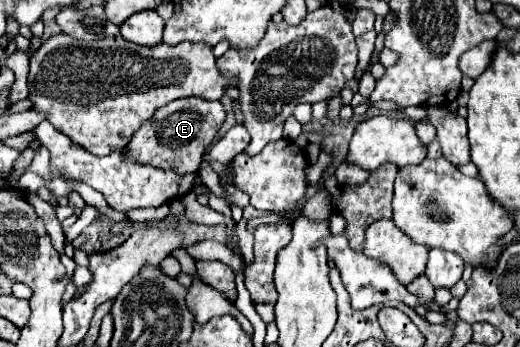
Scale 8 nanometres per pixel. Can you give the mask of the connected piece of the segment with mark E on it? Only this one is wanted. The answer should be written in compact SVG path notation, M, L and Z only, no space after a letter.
M198 97L176 99L168 103L164 109L158 109L156 117L152 117L148 125L142 125L134 133L124 157L134 163L152 165L162 171L174 171L178 175L196 173L202 163L204 149L212 143L224 117L226 113L220 101L204 101Z

